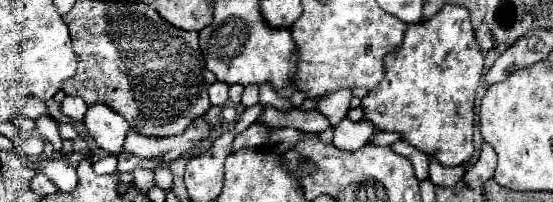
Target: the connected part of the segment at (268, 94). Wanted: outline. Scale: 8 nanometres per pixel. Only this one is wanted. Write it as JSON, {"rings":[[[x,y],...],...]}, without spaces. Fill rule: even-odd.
{"rings":[[[264,83],[260,85],[260,103],[262,105],[270,105],[270,107],[276,107],[276,109],[282,109],[282,111],[288,111],[290,107],[290,101],[282,95],[278,95],[278,91],[270,85],[270,83]]]}

